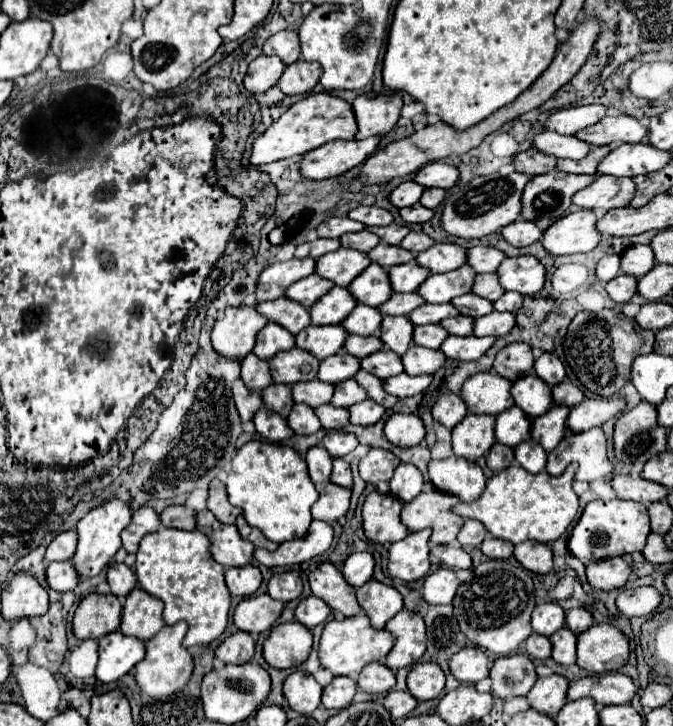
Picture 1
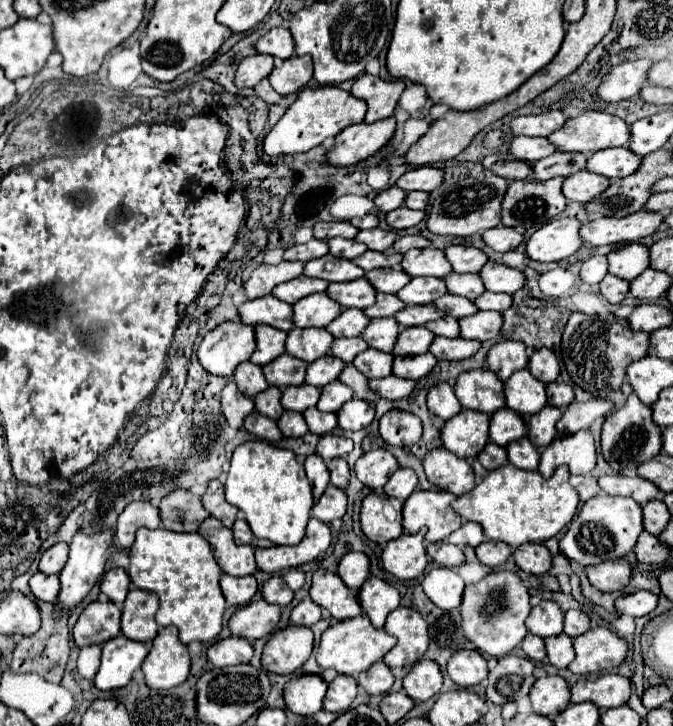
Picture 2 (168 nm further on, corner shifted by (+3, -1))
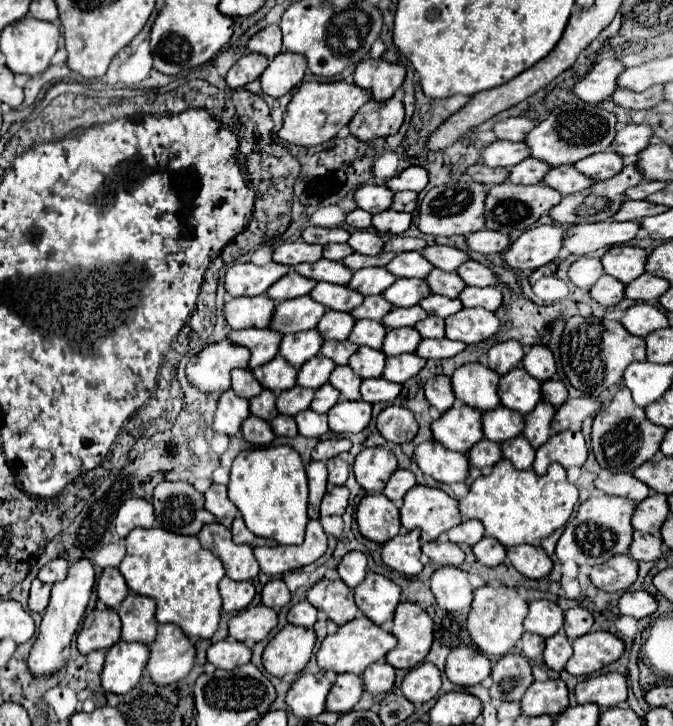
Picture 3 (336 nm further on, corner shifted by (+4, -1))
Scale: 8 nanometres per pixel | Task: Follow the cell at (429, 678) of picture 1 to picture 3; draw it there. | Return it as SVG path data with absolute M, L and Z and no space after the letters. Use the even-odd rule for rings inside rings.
M422 662L416 668L408 670L400 686L402 694L416 706L432 700L440 690L440 670L430 662Z

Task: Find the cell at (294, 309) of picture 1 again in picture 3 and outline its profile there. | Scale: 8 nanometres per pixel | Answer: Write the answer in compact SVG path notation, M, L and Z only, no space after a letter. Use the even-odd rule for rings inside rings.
M266 296L232 298L224 304L222 312L230 328L268 328L276 304Z

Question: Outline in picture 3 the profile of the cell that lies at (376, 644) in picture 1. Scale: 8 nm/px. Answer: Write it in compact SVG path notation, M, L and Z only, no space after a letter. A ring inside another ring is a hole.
M358 616L358 618L350 620L348 624L340 626L336 634L326 636L322 640L322 646L320 646L318 654L316 654L316 660L318 660L318 666L322 670L334 670L338 674L352 672L352 674L360 676L370 664L382 660L394 646L396 646L396 638L390 632L376 626L366 616Z

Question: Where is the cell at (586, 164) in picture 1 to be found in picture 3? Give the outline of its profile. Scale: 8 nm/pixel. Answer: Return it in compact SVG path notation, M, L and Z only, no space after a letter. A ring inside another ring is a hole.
M526 158L520 164L512 166L508 182L512 182L512 184L538 184L548 170L550 170L548 164L542 164L534 158Z

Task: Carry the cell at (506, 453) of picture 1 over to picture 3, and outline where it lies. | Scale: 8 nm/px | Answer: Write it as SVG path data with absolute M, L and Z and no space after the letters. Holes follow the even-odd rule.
M482 438L478 444L474 444L474 448L470 448L468 452L468 458L470 458L470 464L476 466L476 468L492 468L498 460L500 460L502 452L500 452L500 444L492 442L492 440L486 440Z

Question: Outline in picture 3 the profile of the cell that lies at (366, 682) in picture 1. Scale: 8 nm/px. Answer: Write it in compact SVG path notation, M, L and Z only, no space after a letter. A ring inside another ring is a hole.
M386 660L374 662L362 674L362 682L370 694L386 694L394 688L394 668Z

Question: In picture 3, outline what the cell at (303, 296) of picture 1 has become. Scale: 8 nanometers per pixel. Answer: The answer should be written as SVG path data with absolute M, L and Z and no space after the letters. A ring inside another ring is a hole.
M290 270L286 276L282 276L282 280L276 280L266 296L272 298L274 302L282 302L282 300L290 300L290 298L298 298L298 296L306 296L310 294L310 290L316 286L314 280L310 278L302 278L298 272Z

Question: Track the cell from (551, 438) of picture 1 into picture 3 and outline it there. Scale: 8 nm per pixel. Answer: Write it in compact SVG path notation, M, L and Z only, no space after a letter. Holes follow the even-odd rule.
M540 400L536 404L536 408L524 416L524 436L526 440L532 444L532 448L540 448L548 438L550 438L550 422L554 418L554 412L556 408L546 402L546 400Z

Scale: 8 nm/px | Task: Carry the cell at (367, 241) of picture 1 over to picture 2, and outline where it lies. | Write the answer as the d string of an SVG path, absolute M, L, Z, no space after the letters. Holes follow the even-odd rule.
M331 238L331 240L327 240L327 244L329 244L329 250L333 252L333 256L341 256L341 258L349 258L349 260L361 256L367 250L365 244L361 244L357 240L347 240L347 238Z

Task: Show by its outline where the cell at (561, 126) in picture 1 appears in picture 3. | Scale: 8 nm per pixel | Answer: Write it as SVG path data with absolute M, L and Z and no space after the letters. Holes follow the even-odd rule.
M518 116L518 118L508 118L498 122L492 130L496 134L498 140L510 140L510 142L522 142L526 138L526 134L534 128L530 118Z

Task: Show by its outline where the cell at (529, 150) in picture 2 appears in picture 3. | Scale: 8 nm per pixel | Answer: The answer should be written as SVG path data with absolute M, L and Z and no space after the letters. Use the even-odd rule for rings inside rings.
M496 140L480 152L480 162L490 168L512 168L528 156L530 156L530 152L524 142Z

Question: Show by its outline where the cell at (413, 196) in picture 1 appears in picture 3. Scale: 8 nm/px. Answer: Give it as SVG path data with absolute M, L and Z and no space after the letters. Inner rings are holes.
M360 186L354 192L354 202L358 208L370 212L370 214L378 214L390 208L392 204L392 196L394 192L390 192L386 186Z

